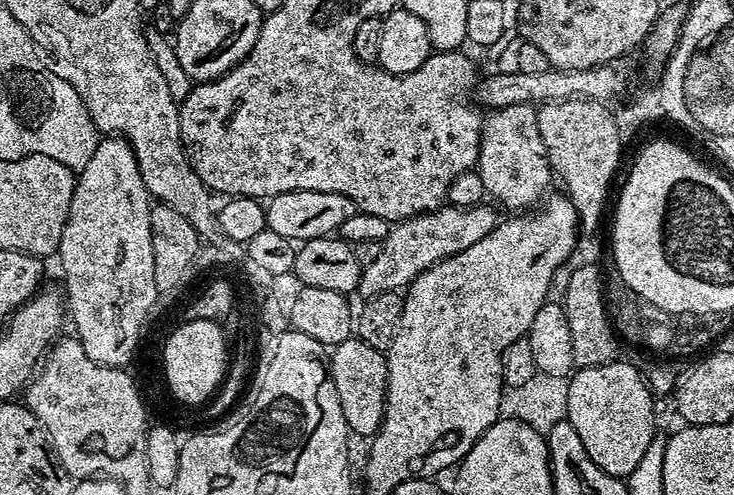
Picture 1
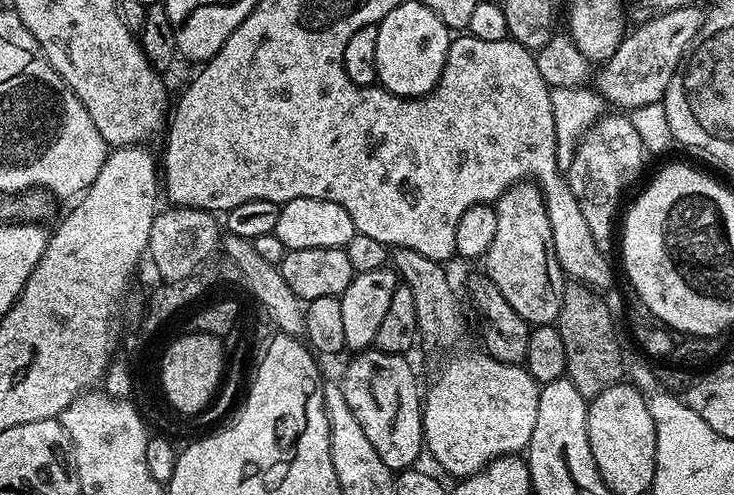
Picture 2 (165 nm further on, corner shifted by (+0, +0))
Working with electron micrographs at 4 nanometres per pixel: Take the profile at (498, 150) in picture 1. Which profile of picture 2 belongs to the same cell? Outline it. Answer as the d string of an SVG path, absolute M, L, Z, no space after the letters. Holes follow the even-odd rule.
M521 182L510 186L494 204L498 214L498 227L490 250L482 258L483 271L502 290L502 298L510 302L529 324L556 324L564 297L566 277L560 269L558 254L554 250L554 234L550 214L538 185Z

